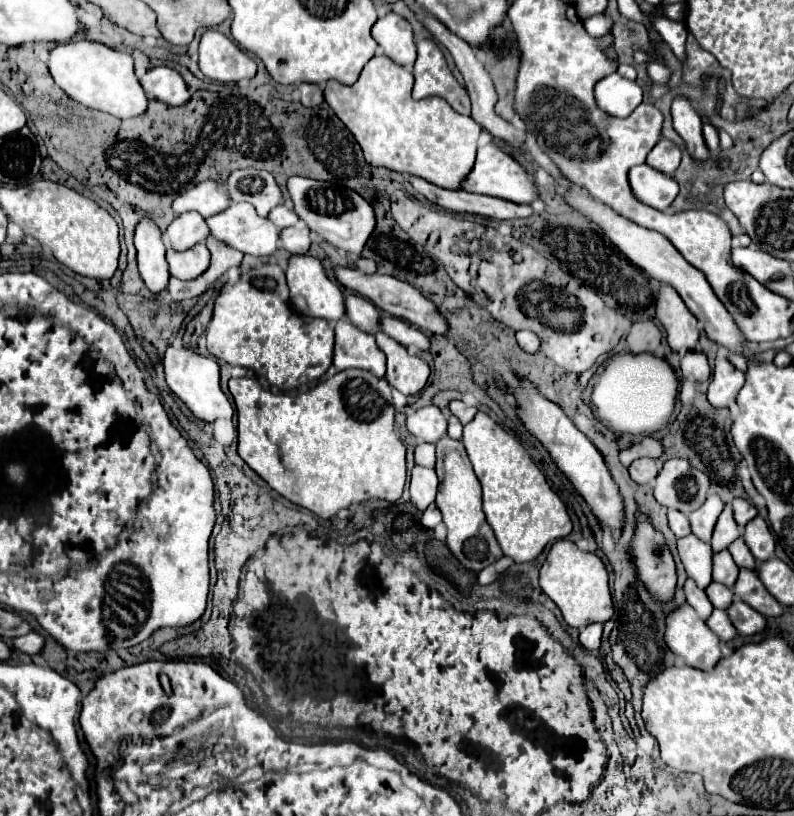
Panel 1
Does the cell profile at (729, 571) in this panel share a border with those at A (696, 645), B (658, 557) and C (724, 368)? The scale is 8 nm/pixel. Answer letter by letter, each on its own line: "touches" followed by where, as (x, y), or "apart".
A: apart
B: apart
C: apart

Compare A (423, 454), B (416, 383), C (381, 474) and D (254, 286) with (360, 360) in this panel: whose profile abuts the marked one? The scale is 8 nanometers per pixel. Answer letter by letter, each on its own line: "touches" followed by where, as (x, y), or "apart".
A: apart
B: touches (378, 346)
C: touches (362, 369)
D: touches (333, 344)

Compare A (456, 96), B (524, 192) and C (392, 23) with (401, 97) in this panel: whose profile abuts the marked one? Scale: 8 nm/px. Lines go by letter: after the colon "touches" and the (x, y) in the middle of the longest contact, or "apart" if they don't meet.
A: touches (434, 95)
B: touches (472, 167)
C: touches (395, 61)

